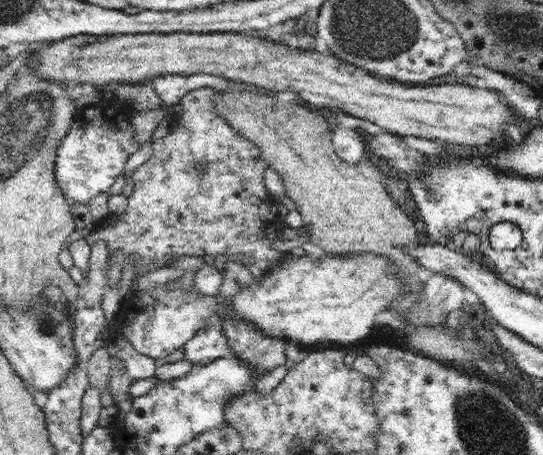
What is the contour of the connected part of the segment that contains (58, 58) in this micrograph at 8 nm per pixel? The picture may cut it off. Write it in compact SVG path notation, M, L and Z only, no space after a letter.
M148 32L104 36L74 36L42 46L39 71L56 81L93 82L96 86L122 82L149 81L158 73L204 72L236 79L269 92L294 91L315 106L327 106L369 120L389 133L402 137L416 135L423 139L442 139L448 143L488 144L505 135L502 123L512 122L512 112L500 102L500 94L478 86L442 84L437 86L405 85L386 81L354 64L329 53L288 47L269 37L254 37L246 32L214 33Z

